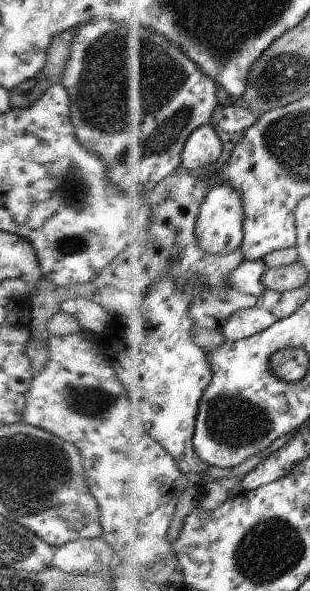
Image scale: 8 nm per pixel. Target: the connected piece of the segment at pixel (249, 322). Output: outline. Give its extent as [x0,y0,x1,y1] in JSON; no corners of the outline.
[223,305,280,341]

